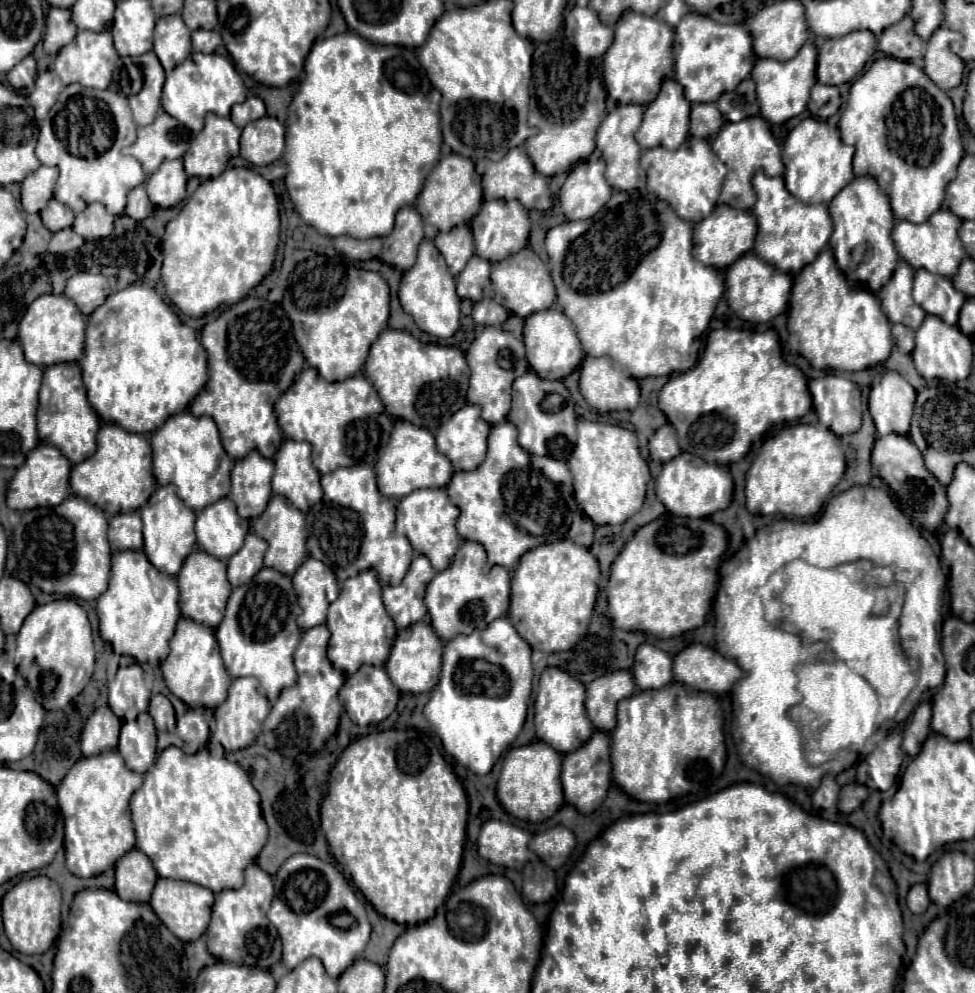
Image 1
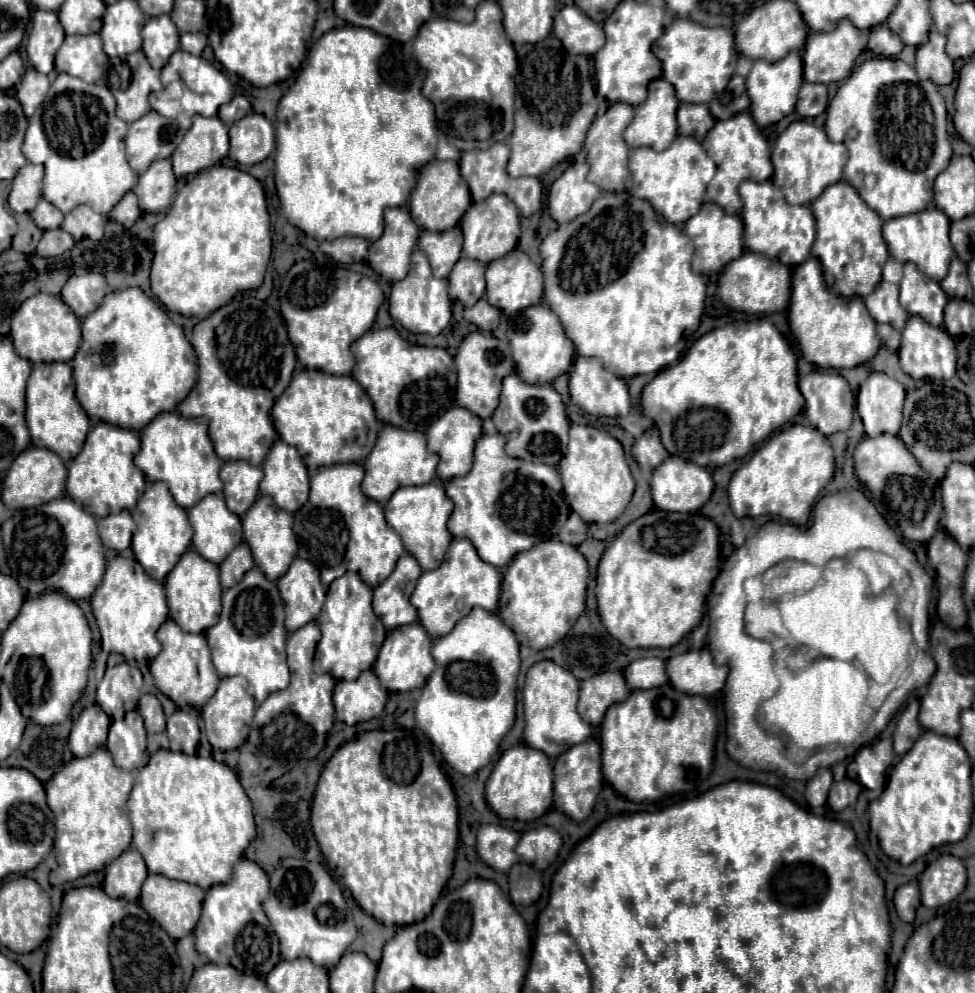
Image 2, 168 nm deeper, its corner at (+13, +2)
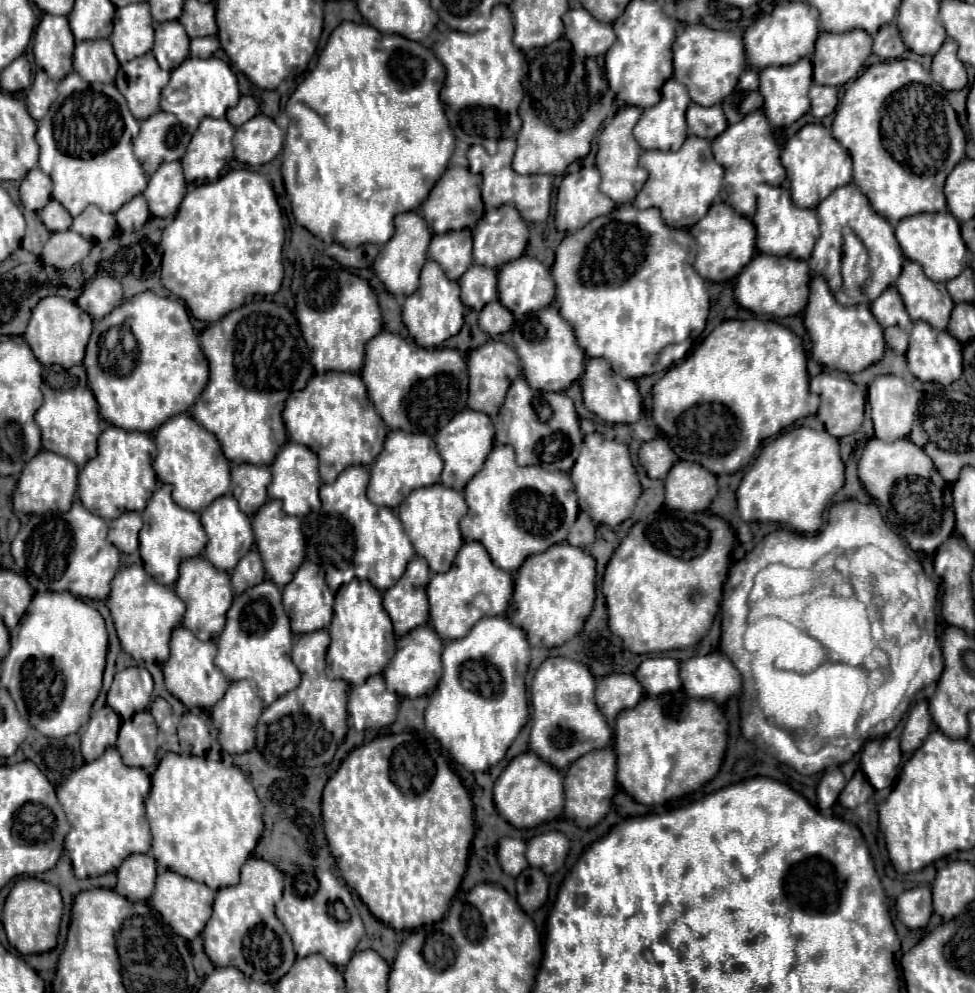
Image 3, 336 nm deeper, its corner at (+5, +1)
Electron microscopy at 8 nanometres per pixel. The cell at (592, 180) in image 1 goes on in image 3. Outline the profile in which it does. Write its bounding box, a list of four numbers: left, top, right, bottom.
[555,168,615,232]

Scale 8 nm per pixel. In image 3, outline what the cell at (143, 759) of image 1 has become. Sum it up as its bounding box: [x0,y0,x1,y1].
[117,710,157,768]

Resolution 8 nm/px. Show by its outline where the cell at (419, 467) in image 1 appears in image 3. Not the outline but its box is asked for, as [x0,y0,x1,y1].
[367,430,443,508]

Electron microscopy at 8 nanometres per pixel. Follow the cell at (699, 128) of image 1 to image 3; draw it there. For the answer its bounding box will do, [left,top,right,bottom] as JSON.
[687,104,727,140]

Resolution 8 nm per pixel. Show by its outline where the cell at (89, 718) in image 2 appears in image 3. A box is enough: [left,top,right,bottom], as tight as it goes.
[81,706,119,762]

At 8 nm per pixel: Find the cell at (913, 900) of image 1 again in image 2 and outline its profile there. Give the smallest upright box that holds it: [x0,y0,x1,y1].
[893,881,919,923]

